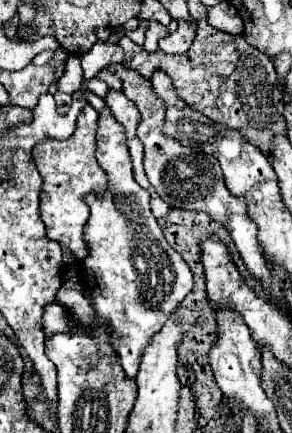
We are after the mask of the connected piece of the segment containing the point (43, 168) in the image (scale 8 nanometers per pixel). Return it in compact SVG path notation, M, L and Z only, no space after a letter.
M87 105L79 117L79 127L65 141L45 141L33 149L35 165L43 177L43 193L41 193L41 219L47 229L47 237L65 245L77 261L87 257L87 243L83 239L85 223L89 219L89 207L85 197L89 193L105 193L107 177L105 171L97 165L95 149L97 149L97 111Z

